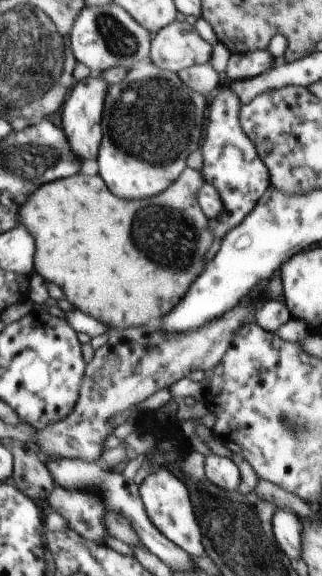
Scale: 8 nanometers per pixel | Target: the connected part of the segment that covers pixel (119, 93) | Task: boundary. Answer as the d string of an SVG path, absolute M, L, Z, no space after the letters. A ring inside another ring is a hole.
M154 62L142 63L132 68L119 84L109 84L105 97L105 114L102 120L103 139L97 165L98 173L106 180L110 191L126 199L148 199L164 193L184 171L184 159L193 151L192 121L202 127L206 123L204 111L208 107L201 93L190 89L177 74L158 67Z

